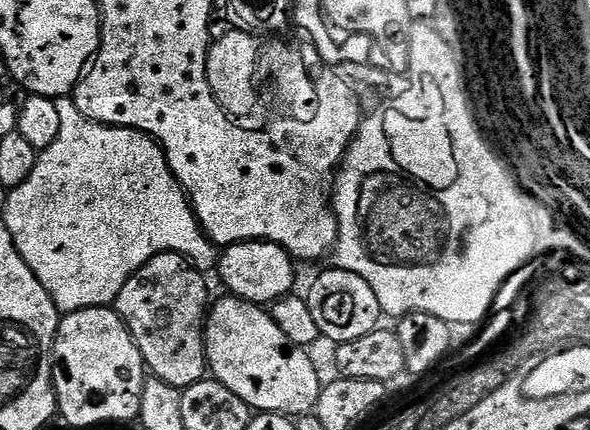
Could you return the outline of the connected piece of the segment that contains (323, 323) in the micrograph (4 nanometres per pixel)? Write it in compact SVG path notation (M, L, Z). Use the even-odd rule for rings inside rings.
M330 270L321 272L312 281L311 288L305 291L309 313L313 313L317 329L324 340L332 339L335 345L355 342L380 326L379 319L384 318L383 310L377 301L377 293L373 293L373 289L369 289L368 283L361 281L357 273Z

